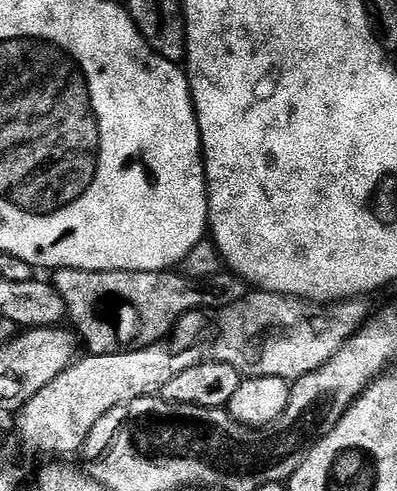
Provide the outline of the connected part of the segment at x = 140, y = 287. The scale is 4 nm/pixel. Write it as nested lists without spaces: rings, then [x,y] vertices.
[[[59,269],[55,272],[56,292],[66,301],[68,319],[76,326],[75,334],[84,338],[87,350],[93,355],[120,355],[123,351],[137,351],[167,340],[172,328],[186,313],[200,311],[204,307],[223,309],[243,299],[246,287],[243,282],[221,281],[196,282],[185,279],[175,270],[166,271],[83,271],[82,269]]]

